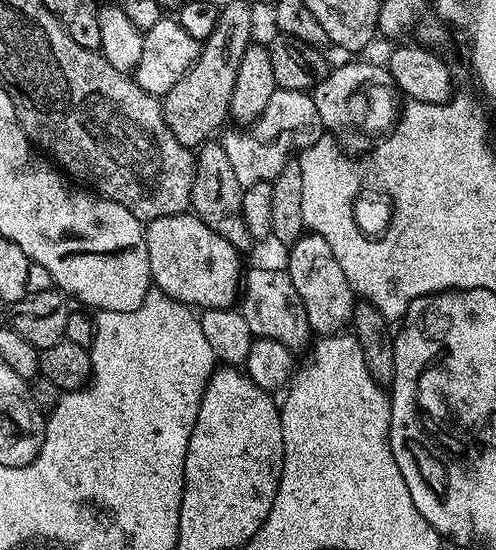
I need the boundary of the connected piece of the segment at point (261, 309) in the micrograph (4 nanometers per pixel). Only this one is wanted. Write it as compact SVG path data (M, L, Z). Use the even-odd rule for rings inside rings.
M256 266L249 274L247 271L242 278L238 309L242 320L246 320L250 332L256 338L278 340L287 350L303 351L313 337L306 308L302 308L302 300L294 289L294 282L290 280L287 269L271 270L268 266Z

